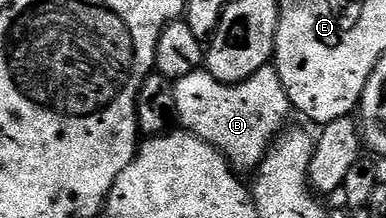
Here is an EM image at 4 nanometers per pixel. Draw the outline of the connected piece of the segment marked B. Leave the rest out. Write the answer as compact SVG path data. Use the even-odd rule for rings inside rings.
M271 64L237 85L221 83L203 68L177 80L174 85L176 117L182 129L213 145L239 174L258 169L293 110L279 72Z

